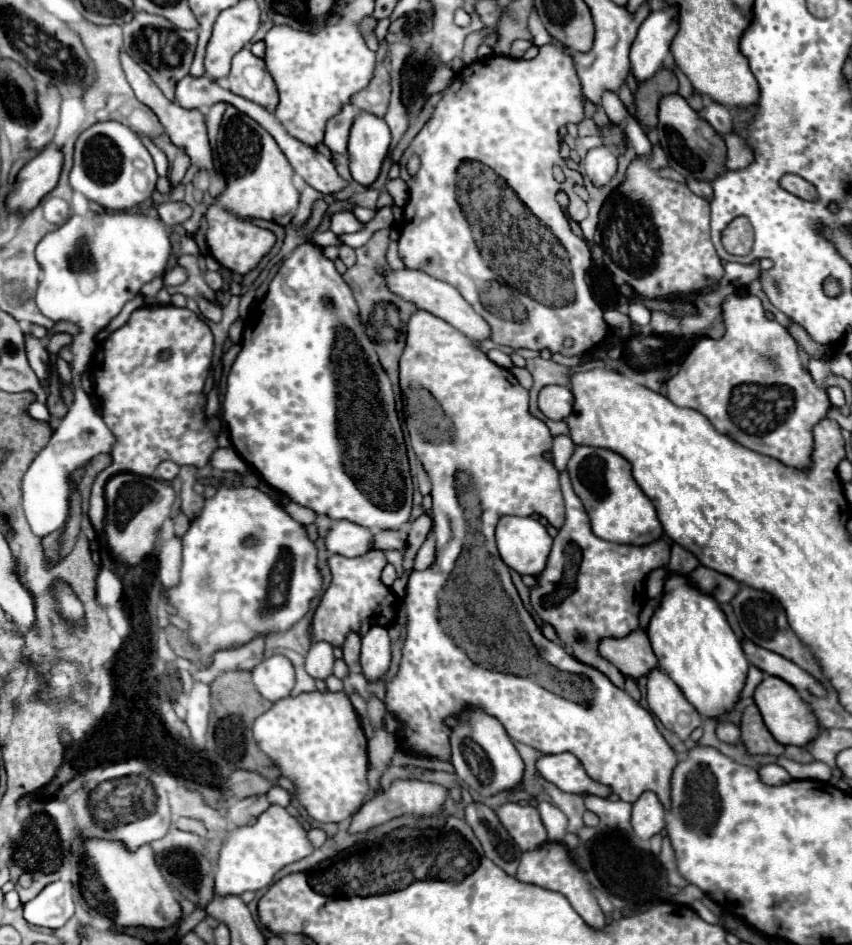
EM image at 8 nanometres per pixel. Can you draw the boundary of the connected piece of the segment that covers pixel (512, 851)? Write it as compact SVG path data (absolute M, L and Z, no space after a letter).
M482 802L468 804L464 812L466 812L466 822L470 824L470 828L474 830L476 838L484 848L484 854L506 874L514 876L522 852L518 844L514 844L512 836L502 828L500 820L496 818L496 812Z

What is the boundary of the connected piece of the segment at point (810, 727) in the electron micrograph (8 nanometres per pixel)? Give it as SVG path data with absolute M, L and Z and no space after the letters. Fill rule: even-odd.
M766 676L754 690L754 702L762 714L766 728L770 730L774 740L778 740L780 744L804 746L808 740L812 740L818 734L818 726L816 726L816 718L812 714L812 710L800 698L800 694L790 684L786 684L782 678Z

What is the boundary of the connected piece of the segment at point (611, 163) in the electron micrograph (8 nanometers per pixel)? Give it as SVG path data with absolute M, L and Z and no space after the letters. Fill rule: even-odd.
M598 146L586 154L586 158L582 160L582 166L584 166L588 178L596 186L602 186L616 174L618 164L616 164L616 154L612 148Z

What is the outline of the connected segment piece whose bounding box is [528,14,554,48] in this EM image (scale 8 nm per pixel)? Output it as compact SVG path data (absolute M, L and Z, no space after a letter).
M532 14L530 16L530 20L528 20L528 28L530 28L530 32L532 32L532 38L534 38L534 46L544 46L544 44L548 44L548 42L554 42L552 38L550 38L550 34L546 32L546 28L540 24L540 18L538 18L538 14Z

